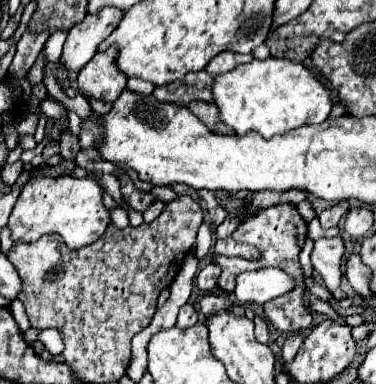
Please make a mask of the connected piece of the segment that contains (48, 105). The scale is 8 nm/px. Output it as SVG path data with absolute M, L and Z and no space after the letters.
M46 98L41 102L40 108L47 117L52 117L55 120L59 119L62 122L66 121L68 124L68 118L63 117L62 107L59 103Z

